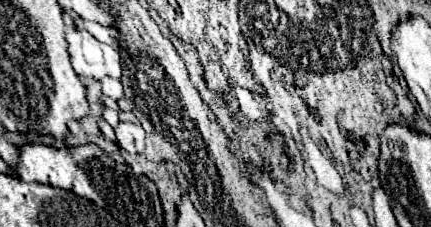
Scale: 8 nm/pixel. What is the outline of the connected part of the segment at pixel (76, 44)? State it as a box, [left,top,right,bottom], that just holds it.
[65,26,123,80]

